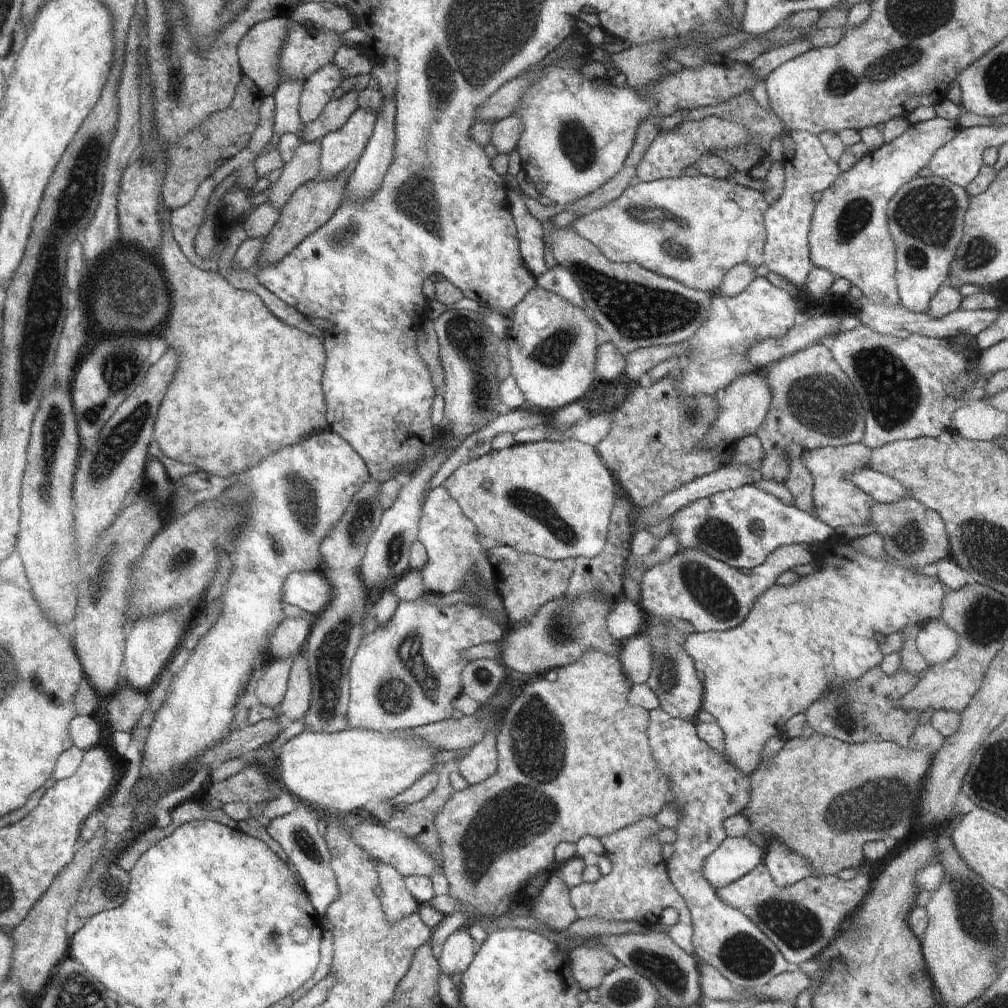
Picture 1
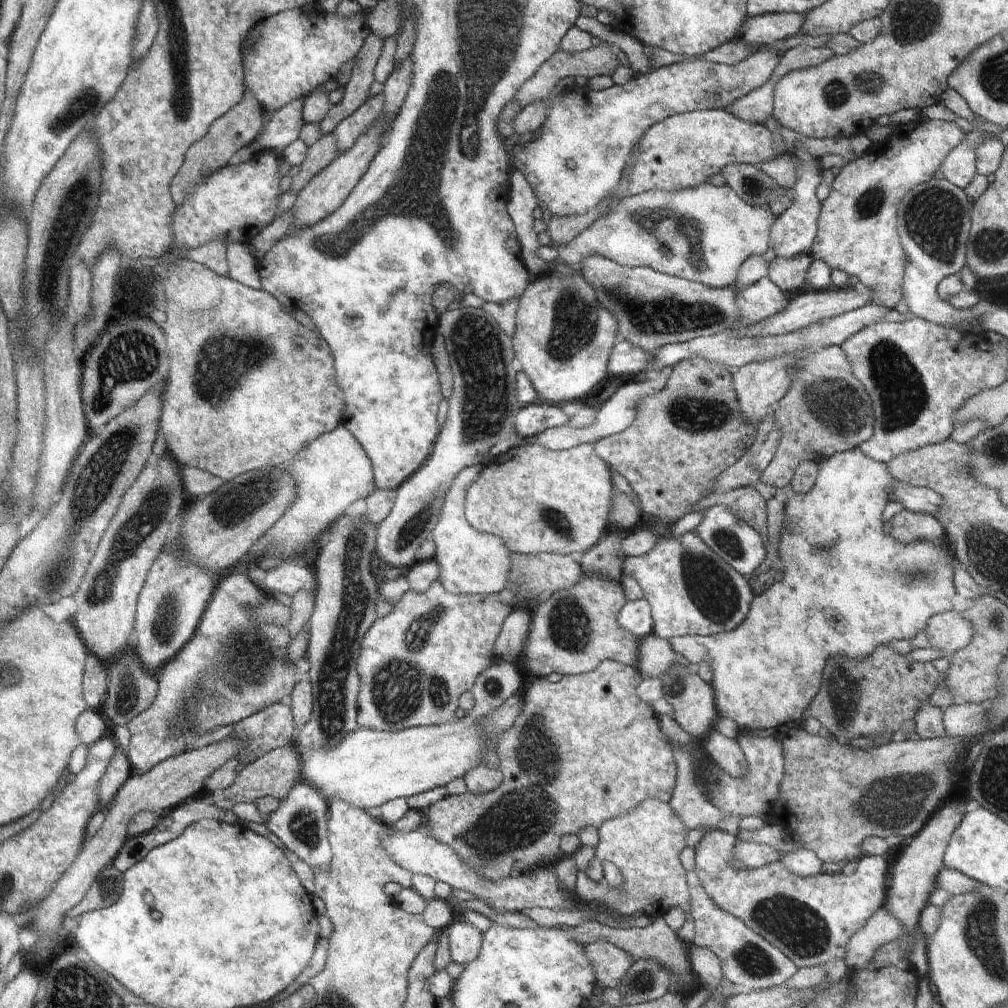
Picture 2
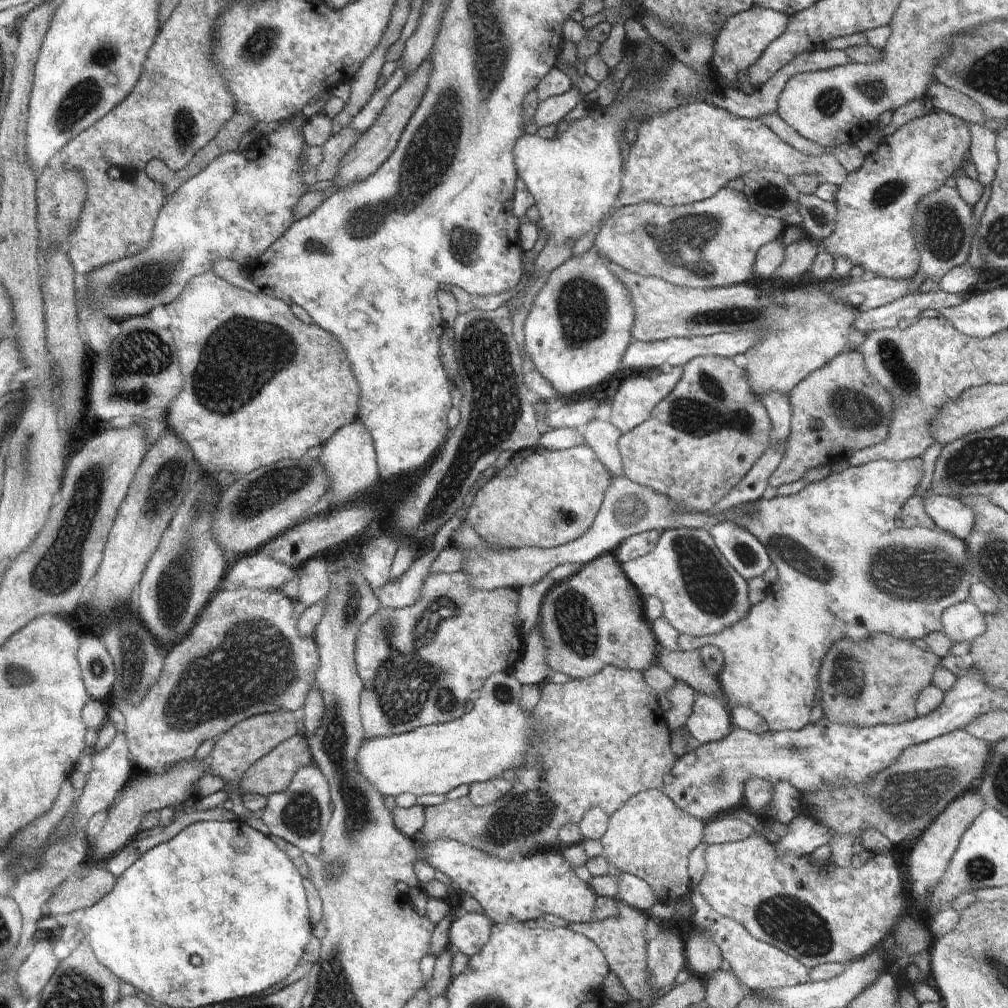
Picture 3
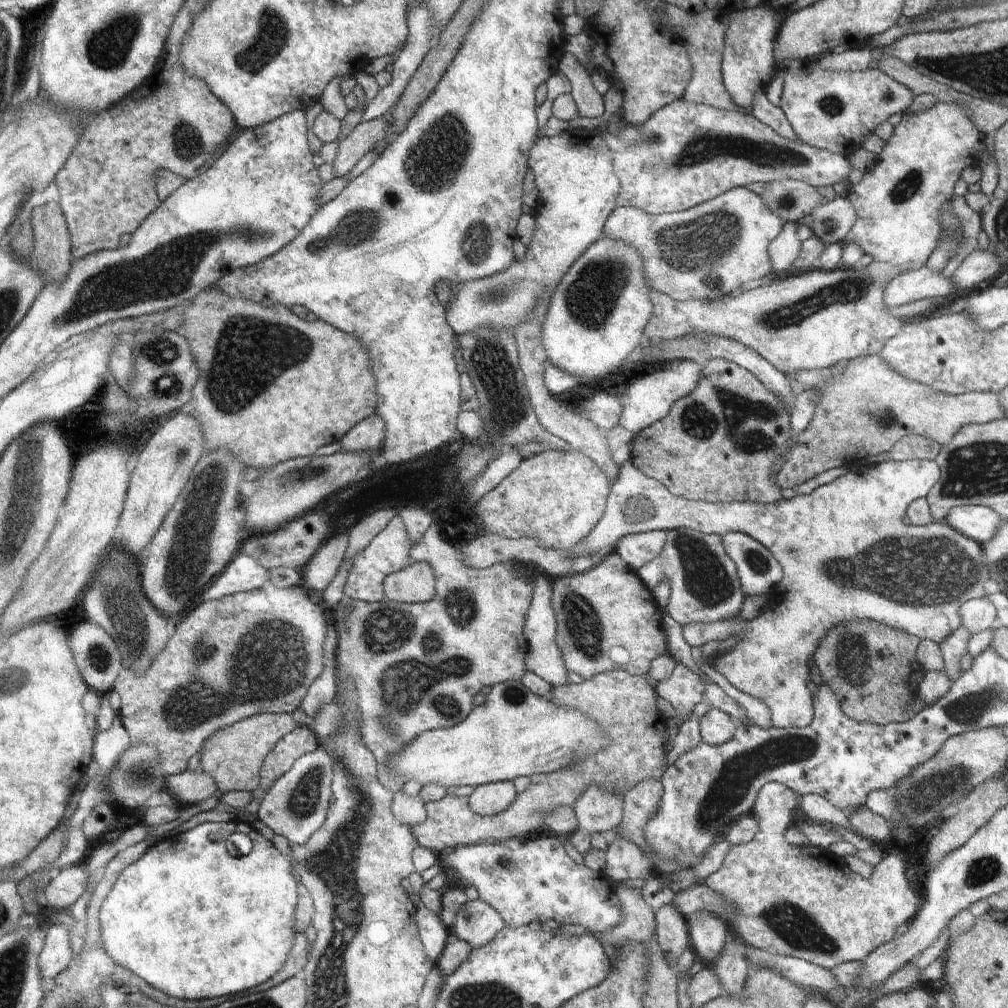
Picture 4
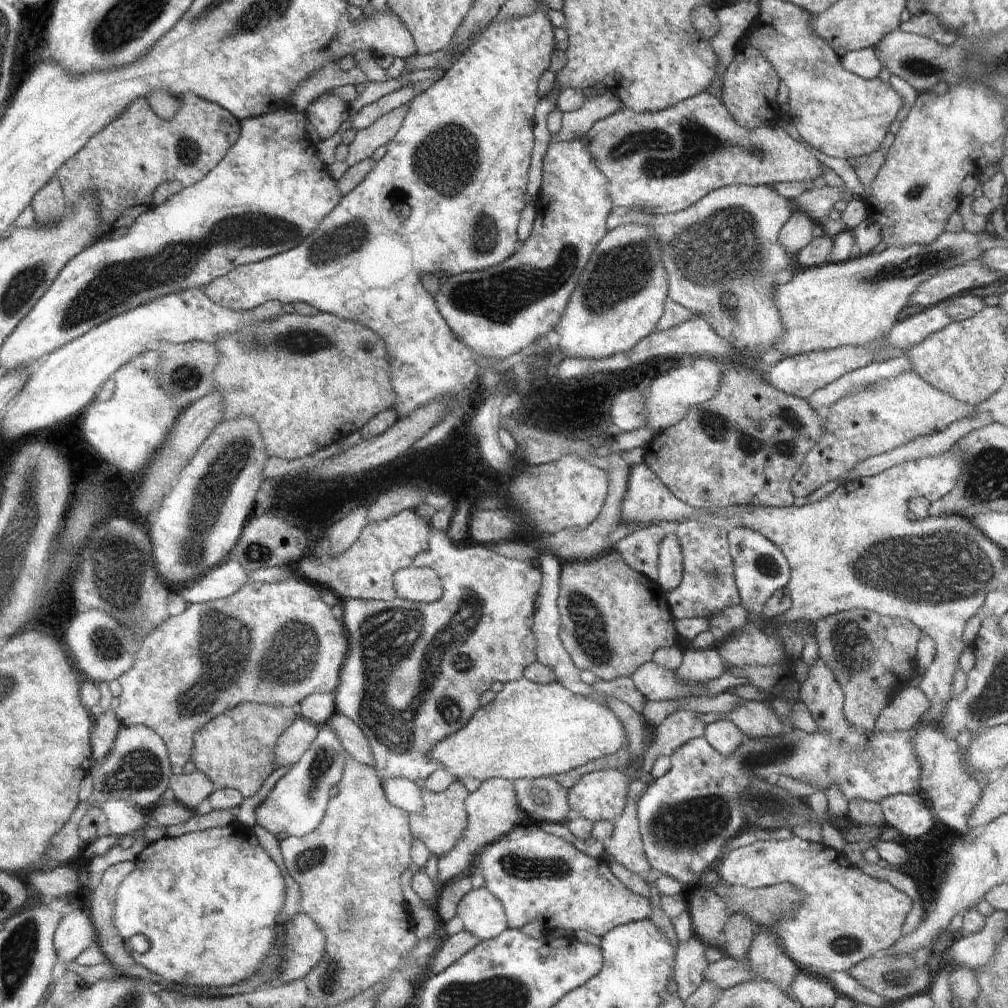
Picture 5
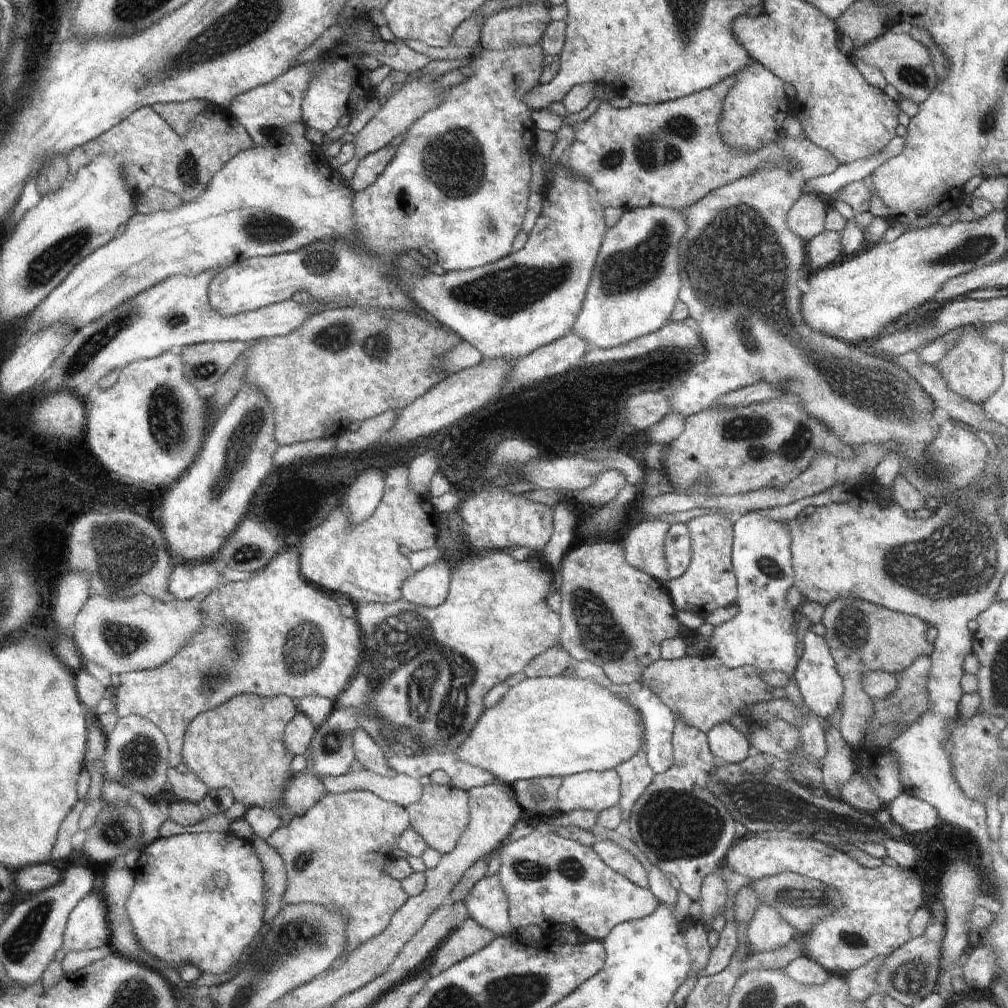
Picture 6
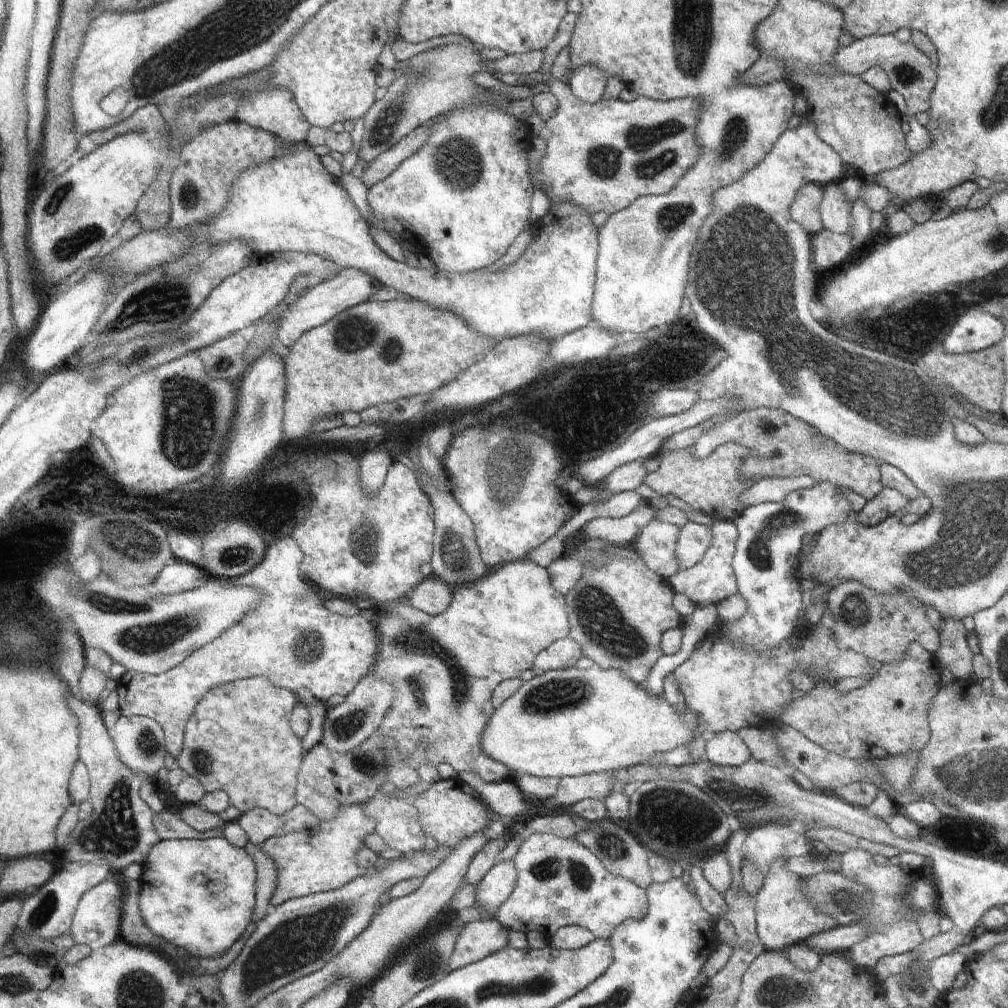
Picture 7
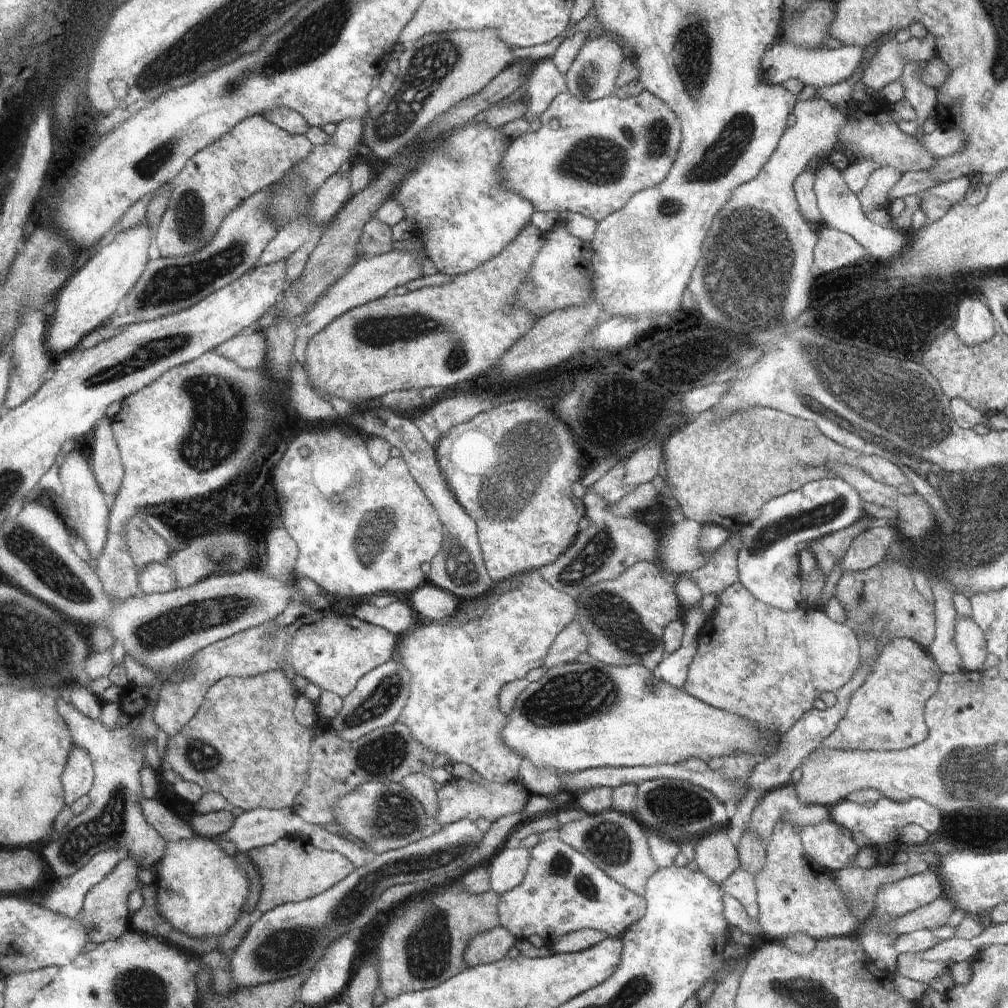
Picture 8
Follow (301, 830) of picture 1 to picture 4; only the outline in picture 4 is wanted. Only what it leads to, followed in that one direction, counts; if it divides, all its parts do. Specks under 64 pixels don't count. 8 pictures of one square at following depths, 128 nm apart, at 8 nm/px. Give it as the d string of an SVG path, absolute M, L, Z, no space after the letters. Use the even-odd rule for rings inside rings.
M320 743L314 752L297 758L292 768L274 781L266 792L260 802L257 818L272 832L284 836L289 842L306 844L307 838L310 838L326 820L333 796L333 766L334 760L328 756L328 750L323 743Z

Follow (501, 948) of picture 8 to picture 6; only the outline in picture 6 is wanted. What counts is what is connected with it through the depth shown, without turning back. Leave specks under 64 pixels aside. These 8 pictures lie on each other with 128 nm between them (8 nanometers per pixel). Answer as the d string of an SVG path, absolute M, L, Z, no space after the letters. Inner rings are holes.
M468 918L460 924L458 930L450 933L445 940L434 950L434 958L430 967L430 975L448 970L451 966L462 962L465 958L476 954L481 948L486 948L496 934L482 928L478 922Z

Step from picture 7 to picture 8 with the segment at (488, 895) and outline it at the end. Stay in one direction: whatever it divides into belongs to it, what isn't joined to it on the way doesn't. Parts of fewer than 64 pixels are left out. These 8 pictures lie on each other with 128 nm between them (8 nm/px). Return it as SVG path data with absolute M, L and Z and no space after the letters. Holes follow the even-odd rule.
M504 847L487 868L491 890L500 896L519 886L524 881L528 864L529 848Z

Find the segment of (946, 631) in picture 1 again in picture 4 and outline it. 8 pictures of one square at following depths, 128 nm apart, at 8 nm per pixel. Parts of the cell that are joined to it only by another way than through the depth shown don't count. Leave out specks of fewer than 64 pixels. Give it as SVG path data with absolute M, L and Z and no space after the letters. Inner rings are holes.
M985 595L984 597L964 602L960 606L960 610L958 610L958 616L960 616L962 626L971 635L975 635L976 633L990 630L990 628L997 625L998 612L996 612L996 606Z

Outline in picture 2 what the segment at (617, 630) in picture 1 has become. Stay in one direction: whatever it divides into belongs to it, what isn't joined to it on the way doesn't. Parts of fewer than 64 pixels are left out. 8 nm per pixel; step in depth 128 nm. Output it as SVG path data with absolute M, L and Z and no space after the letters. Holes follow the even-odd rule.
M644 599L626 601L624 608L618 612L618 624L634 634L640 640L647 634L654 633L654 620L652 620L652 608Z

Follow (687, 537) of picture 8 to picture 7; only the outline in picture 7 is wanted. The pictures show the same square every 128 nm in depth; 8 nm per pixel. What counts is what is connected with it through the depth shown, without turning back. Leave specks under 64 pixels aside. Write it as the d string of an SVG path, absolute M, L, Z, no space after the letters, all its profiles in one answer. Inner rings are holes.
M650 521L633 540L631 547L642 558L642 562L664 580L679 571L676 560L676 542L680 526L667 522Z

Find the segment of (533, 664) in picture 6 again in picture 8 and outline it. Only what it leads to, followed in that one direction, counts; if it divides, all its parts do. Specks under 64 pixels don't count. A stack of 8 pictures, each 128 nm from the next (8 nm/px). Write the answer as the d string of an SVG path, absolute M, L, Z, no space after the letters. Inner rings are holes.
M574 620L565 630L556 636L550 646L543 667L547 670L562 664L576 663L578 656L586 653L589 643L578 622Z

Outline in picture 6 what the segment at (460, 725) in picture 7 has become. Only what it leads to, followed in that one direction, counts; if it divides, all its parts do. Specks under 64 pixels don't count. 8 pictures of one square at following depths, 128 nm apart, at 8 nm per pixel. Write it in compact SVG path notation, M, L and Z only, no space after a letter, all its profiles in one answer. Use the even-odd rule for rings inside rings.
M485 550L481 553L471 552L462 560L449 560L451 566L451 581L449 584L449 593L446 600L437 607L421 607L409 603L403 598L390 604L355 604L356 616L353 618L360 626L360 636L362 636L362 662L360 668L356 672L356 676L352 676L352 680L348 682L346 690L338 694L338 698L334 701L335 708L356 708L358 710L358 724L360 728L365 730L384 754L388 766L392 772L397 774L410 775L419 779L421 776L429 775L435 770L443 770L448 773L454 787L469 791L471 788L482 786L490 786L496 779L488 770L474 767L464 760L460 760L456 756L456 750L460 744L466 742L466 738L470 736L472 728L478 724L478 718L484 714L485 706L483 705L486 693L498 684L505 682L510 676L518 675L523 672L525 666L536 656L546 652L548 648L557 645L560 642L560 633L562 632L562 620L560 614L550 610L546 598L548 598L548 590L550 584L554 582L554 572L547 562L539 557L533 557L529 560L520 561L512 558L510 554L506 554L505 550Z

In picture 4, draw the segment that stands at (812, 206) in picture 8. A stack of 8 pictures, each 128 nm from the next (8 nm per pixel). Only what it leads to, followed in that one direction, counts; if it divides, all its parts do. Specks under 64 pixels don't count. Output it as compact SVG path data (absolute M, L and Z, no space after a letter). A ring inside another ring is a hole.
M784 223L782 232L768 244L770 264L774 272L786 272L802 250L802 241L798 238L798 223Z

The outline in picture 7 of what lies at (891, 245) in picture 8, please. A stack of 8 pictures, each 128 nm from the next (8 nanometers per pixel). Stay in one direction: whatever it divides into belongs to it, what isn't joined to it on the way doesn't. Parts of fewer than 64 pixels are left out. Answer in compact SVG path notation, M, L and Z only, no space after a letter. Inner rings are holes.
M841 181L822 184L823 196L820 200L820 214L826 229L842 235L849 235L852 228L852 203L842 192Z

